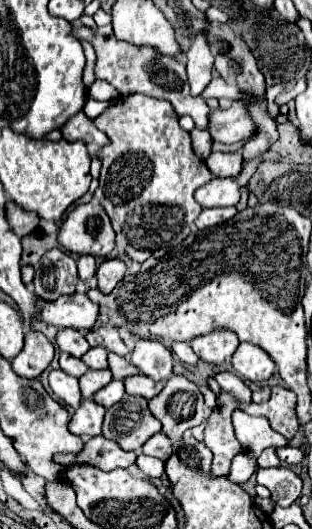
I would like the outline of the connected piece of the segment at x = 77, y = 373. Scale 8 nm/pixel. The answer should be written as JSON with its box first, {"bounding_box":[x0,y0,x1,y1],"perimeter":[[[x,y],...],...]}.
{"bounding_box":[59,352,89,378],"perimeter":[[[61,352],[59,364],[61,364],[61,370],[63,370],[63,372],[67,372],[67,374],[71,374],[71,376],[75,376],[75,378],[81,378],[81,376],[89,370],[83,360],[79,360],[79,358],[75,358],[75,356],[67,354],[67,352]]]}

